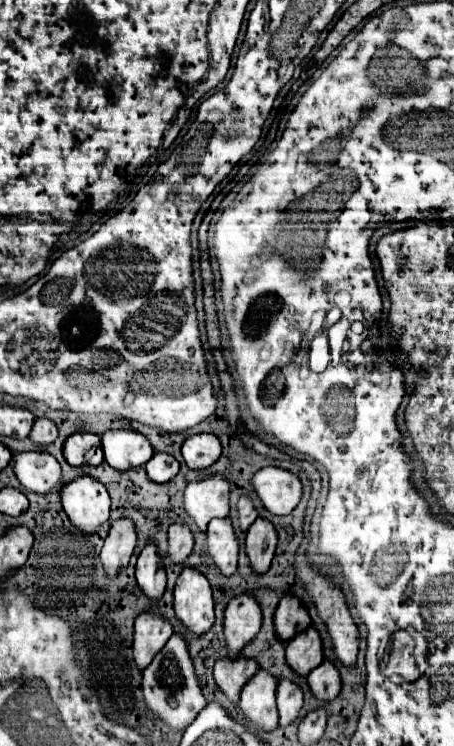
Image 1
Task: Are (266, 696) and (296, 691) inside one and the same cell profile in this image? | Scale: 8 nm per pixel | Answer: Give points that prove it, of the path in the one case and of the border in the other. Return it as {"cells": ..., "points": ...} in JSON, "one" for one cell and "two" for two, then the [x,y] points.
{"cells":"two","points":[[279,679],[279,684],[276,692],[277,709],[279,712],[279,725]]}

